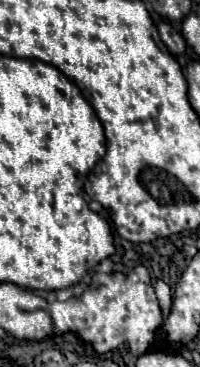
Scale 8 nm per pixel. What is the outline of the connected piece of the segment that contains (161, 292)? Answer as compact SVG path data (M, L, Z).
M156 281L154 289L156 289L156 297L160 301L160 309L162 309L164 317L168 317L168 311L170 311L170 305L172 305L172 291L164 281Z

